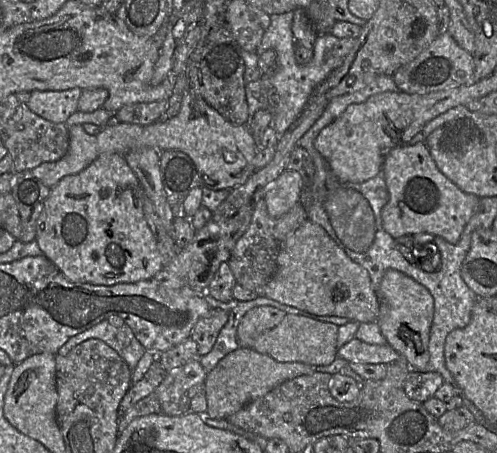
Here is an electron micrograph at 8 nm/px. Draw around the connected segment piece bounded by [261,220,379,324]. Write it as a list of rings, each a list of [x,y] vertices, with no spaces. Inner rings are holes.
[[[310,220],[291,233],[280,248],[277,269],[261,296],[318,316],[337,316],[358,323],[376,322],[379,300],[365,268],[352,261],[324,228]]]

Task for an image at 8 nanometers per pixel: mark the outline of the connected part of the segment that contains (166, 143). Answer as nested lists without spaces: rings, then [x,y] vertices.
[[[189,89],[183,97],[179,113],[165,122],[155,122],[148,126],[130,123],[109,124],[102,128],[96,135],[89,135],[83,128],[83,125],[76,124],[69,127],[69,148],[66,155],[58,161],[42,163],[31,171],[33,175],[47,187],[52,188],[63,177],[77,174],[87,168],[102,154],[116,153],[124,156],[130,151],[144,148],[153,148],[159,151],[159,153],[165,150],[179,150],[186,153],[195,164],[202,187],[211,190],[236,188],[245,183],[256,171],[254,167],[254,157],[258,151],[258,145],[249,131],[248,126],[235,125],[227,121],[191,89]]]

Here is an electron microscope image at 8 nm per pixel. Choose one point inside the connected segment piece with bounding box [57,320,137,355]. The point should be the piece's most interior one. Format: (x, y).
(116, 338)

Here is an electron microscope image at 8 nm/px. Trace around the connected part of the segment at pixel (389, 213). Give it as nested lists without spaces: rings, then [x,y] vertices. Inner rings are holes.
[[[424,142],[403,145],[390,150],[384,158],[382,173],[389,192],[389,201],[381,210],[382,226],[393,239],[403,235],[429,233],[442,237],[453,245],[459,242],[465,226],[479,208],[480,197],[463,192],[443,175]]]

